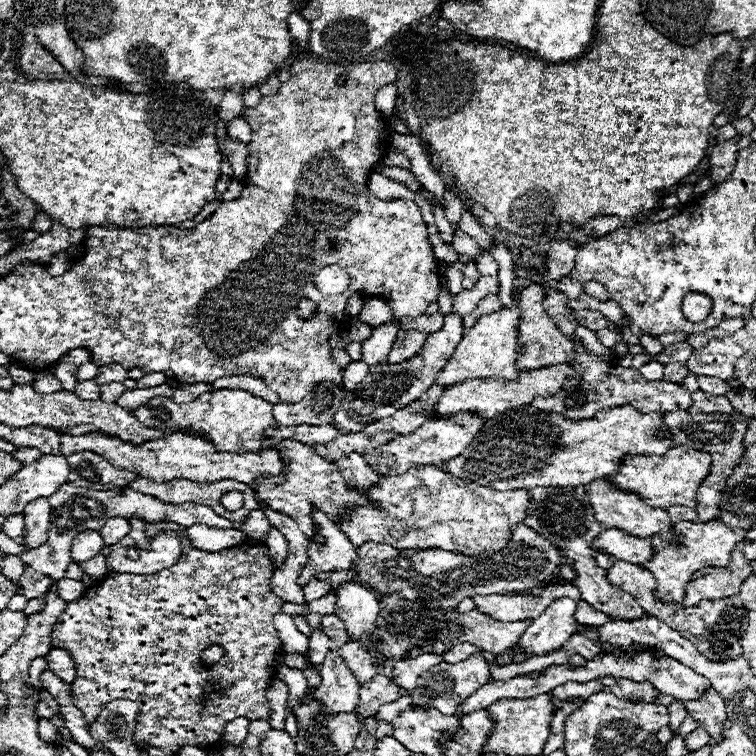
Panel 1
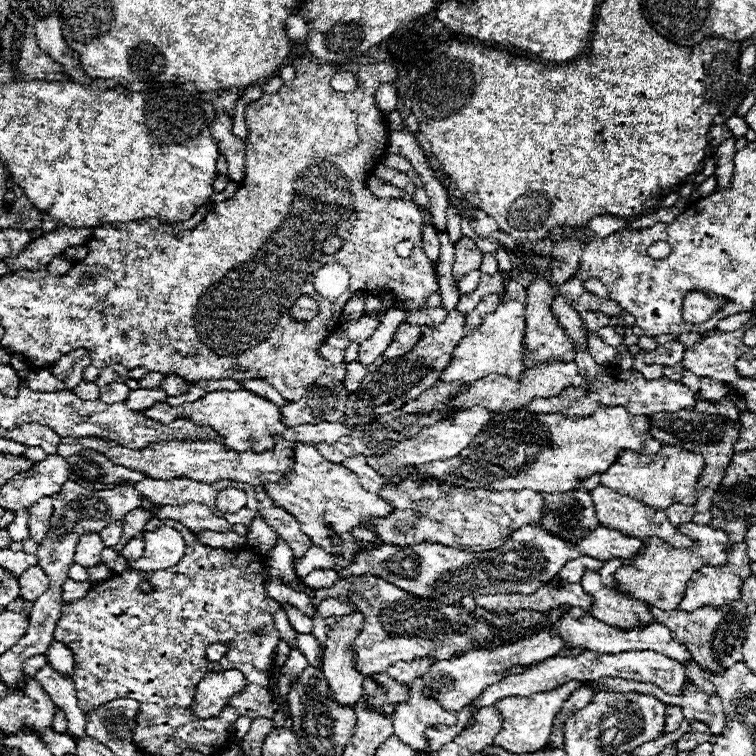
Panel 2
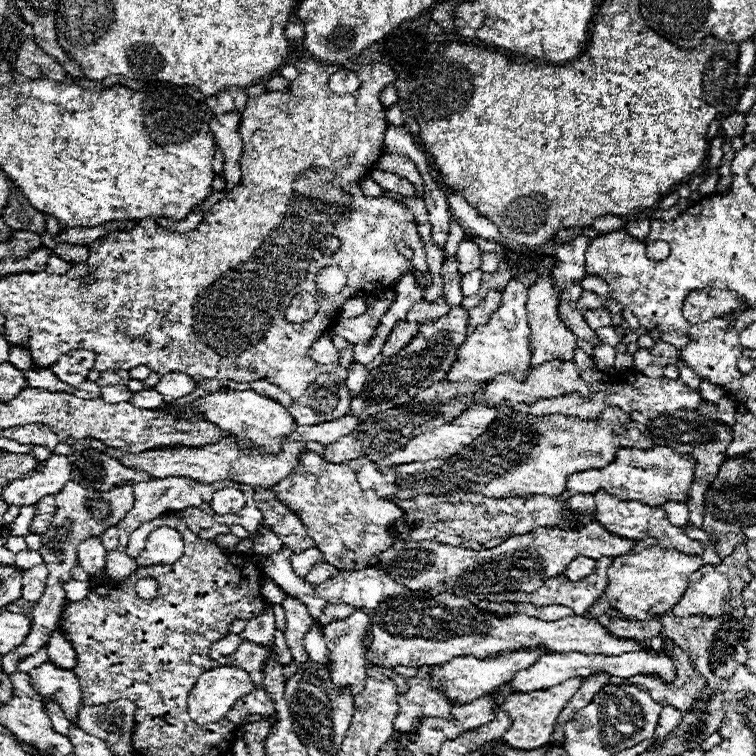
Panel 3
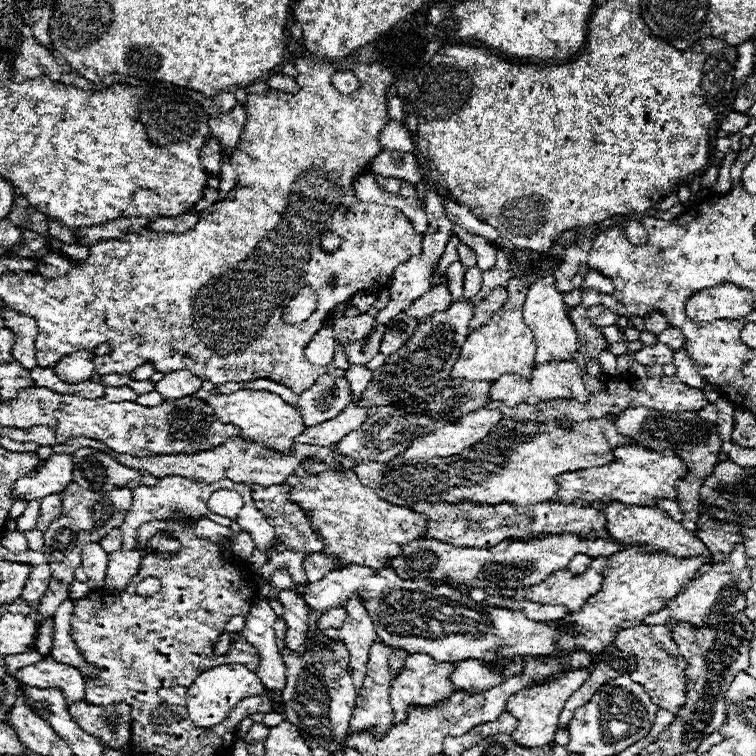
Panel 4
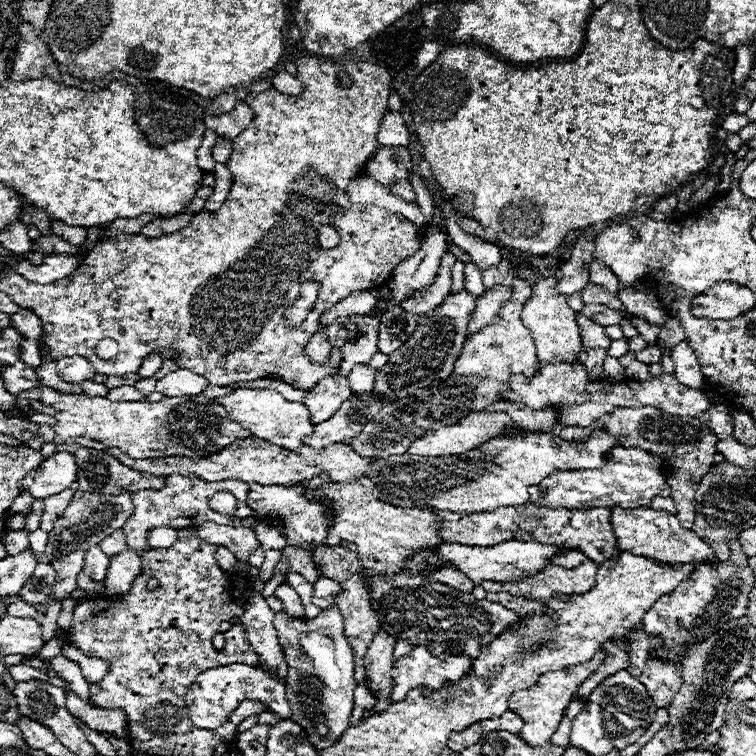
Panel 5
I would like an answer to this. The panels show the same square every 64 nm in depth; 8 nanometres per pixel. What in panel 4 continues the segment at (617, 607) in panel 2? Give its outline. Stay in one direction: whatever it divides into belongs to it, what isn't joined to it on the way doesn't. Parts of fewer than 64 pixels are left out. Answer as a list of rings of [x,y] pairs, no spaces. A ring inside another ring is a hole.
[[[638,624],[632,628],[622,628],[616,632],[614,644],[620,650],[626,650],[626,656],[636,656],[640,660],[640,668],[636,668],[636,672],[632,672],[630,678],[634,682],[642,684],[642,688],[650,694],[652,702],[656,702],[660,708],[668,708],[672,712],[676,712],[678,708],[682,708],[682,704],[686,704],[686,682],[688,682],[686,662],[680,656],[680,650],[674,644],[674,640],[670,638],[670,632],[666,626]]]

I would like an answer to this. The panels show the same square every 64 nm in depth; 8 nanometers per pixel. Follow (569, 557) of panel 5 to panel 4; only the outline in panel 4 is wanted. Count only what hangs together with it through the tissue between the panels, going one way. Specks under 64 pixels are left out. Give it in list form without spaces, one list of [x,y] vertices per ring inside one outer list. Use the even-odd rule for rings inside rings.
[[[574,556],[574,558],[568,562],[568,570],[570,570],[572,574],[584,574],[584,572],[588,570],[590,562],[592,562],[590,556]]]

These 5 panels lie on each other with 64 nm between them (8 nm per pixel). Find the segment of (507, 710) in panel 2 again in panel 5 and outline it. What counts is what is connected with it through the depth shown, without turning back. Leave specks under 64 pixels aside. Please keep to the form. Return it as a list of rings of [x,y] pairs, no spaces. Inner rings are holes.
[[[600,648],[600,652],[596,652],[596,658],[584,662],[584,664],[574,664],[572,668],[564,668],[560,672],[548,672],[544,674],[532,688],[526,688],[526,690],[520,690],[516,694],[510,696],[508,700],[508,708],[512,712],[516,712],[522,720],[524,720],[524,726],[522,730],[518,732],[518,736],[530,744],[530,746],[542,746],[546,742],[550,742],[552,734],[556,732],[562,716],[564,716],[564,710],[568,706],[568,702],[572,700],[576,688],[604,662],[604,650]]]

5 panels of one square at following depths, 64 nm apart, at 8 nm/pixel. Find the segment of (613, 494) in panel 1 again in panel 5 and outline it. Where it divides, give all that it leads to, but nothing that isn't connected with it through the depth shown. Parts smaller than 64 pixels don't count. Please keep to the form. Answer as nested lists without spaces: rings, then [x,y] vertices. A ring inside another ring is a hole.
[[[614,506],[610,512],[610,524],[612,524],[612,530],[614,530],[620,550],[630,550],[634,554],[654,558],[662,564],[686,564],[686,562],[716,564],[712,548],[704,540],[700,540],[692,530],[682,528],[678,518],[664,510]]]

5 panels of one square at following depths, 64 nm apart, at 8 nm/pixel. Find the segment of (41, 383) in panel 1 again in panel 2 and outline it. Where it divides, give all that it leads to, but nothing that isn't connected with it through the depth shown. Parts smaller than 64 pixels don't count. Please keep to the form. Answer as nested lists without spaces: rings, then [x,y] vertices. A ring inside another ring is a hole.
[[[49,369],[28,372],[26,386],[30,390],[36,390],[36,392],[58,392],[58,390],[66,390],[66,386],[55,378]]]

